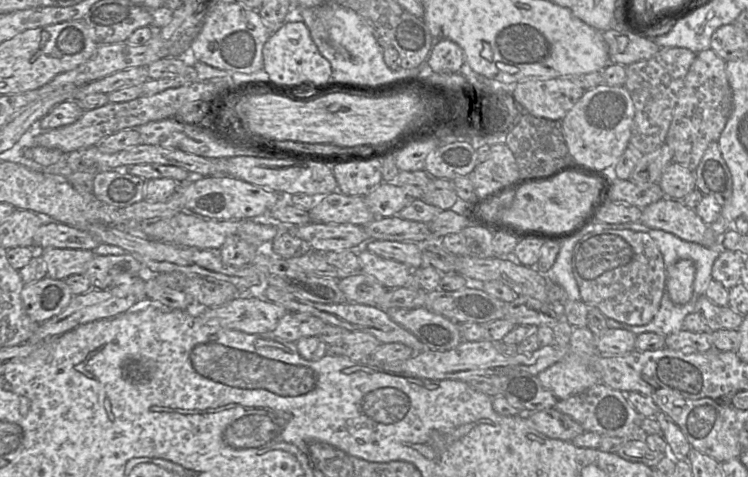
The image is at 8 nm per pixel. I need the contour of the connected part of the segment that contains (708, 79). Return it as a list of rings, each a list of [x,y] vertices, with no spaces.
[[[710,48],[697,53],[685,77],[684,84],[678,93],[672,121],[666,136],[666,143],[673,151],[673,161],[694,172],[708,145],[711,142],[718,141],[731,111],[732,90],[726,73],[726,61]]]

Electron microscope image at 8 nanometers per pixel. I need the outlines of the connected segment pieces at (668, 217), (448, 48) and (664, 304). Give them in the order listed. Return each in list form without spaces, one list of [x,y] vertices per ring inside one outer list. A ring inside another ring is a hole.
[[[664,197],[643,208],[640,222],[706,248],[719,246],[720,237],[715,235],[710,225],[694,209],[675,199]]]
[[[442,39],[433,44],[426,63],[428,68],[435,73],[457,73],[465,63],[465,55],[457,43]]]
[[[665,291],[658,313],[648,324],[634,326],[617,322],[611,318],[607,318],[606,322],[609,329],[627,330],[635,335],[653,332],[667,337],[684,329],[684,319],[689,312],[695,312],[692,298],[684,305],[675,305]]]

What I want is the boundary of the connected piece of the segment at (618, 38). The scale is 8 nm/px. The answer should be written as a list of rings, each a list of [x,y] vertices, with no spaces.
[[[613,28],[602,32],[610,63],[628,66],[653,57],[660,49],[653,40],[632,29]]]

